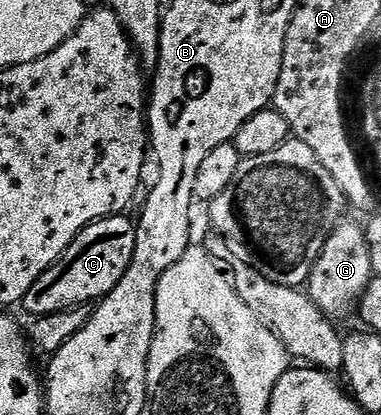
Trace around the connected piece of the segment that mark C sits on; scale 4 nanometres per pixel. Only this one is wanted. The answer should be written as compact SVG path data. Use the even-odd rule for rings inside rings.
M115 215L91 221L63 251L58 262L48 267L36 283L32 283L28 295L20 303L21 308L26 308L31 318L43 317L56 311L89 306L109 295L112 287L124 279L124 271L128 271L128 263L132 263L132 255L136 251L136 225L128 218Z

